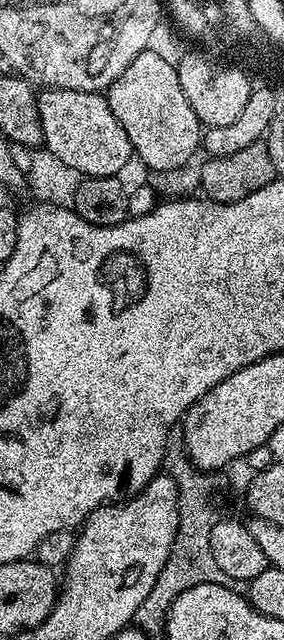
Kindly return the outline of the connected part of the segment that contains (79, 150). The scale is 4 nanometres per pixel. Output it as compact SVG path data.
M42 89L37 95L39 116L43 124L43 146L64 164L70 165L86 178L111 178L120 175L121 169L134 157L131 140L123 132L123 124L115 120L109 99L101 92Z

